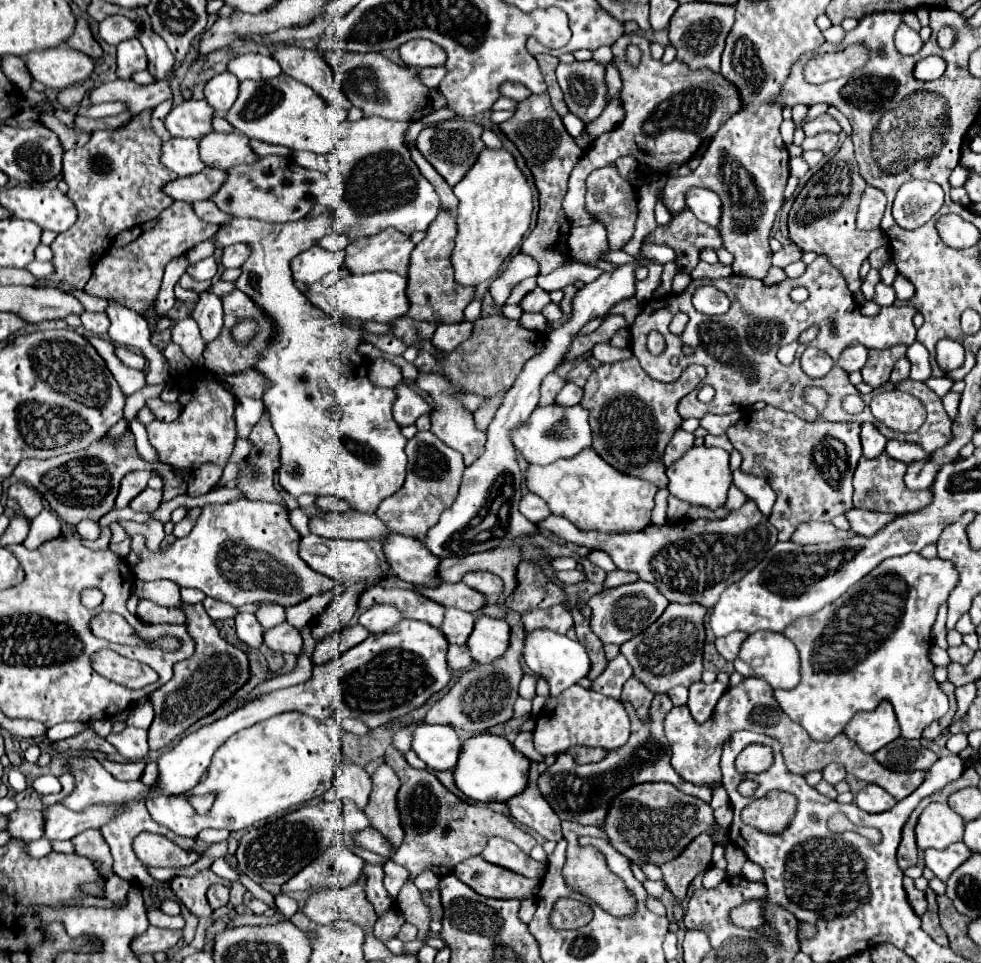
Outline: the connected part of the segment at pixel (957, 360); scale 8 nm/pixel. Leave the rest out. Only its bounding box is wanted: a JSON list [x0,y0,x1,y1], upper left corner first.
[936,339,964,371]

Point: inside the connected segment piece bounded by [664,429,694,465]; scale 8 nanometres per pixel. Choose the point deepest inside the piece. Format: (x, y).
(682, 441)

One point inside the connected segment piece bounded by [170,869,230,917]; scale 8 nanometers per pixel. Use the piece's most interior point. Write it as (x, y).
(191, 891)

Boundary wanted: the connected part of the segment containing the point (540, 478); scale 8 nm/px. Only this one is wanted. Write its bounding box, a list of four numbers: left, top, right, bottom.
[526,447,656,533]

